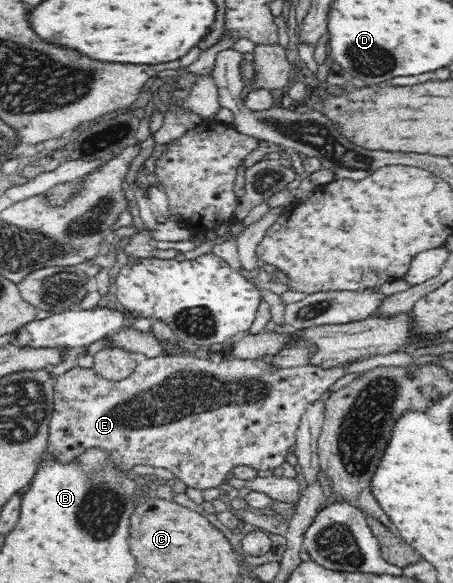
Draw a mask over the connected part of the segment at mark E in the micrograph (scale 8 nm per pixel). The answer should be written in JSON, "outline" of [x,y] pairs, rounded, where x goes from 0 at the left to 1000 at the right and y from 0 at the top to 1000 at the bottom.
{"outline":[[[351,611],[342,614],[325,612],[307,621],[298,635],[265,654],[243,654],[219,645],[203,631],[183,631],[170,626],[141,642],[126,645],[117,659],[117,710],[108,720],[106,768],[117,784],[130,791],[150,794],[168,791],[168,786],[192,770],[223,767],[241,777],[241,787],[258,794],[263,804],[280,808],[302,796],[327,796],[342,804],[360,803],[375,806],[391,820],[397,820],[415,835],[453,840],[455,837],[475,837],[501,820],[510,803],[517,799],[552,799],[563,806],[603,806],[629,792],[634,772],[647,765],[653,756],[653,741],[673,707],[675,696],[709,683],[709,676],[726,669],[726,662],[740,659],[748,648],[762,645],[766,631],[777,624],[768,623],[744,626],[724,633],[709,628],[678,626],[647,631],[616,631],[607,626],[587,624],[572,616],[528,616],[506,614],[503,617],[477,623],[446,614],[408,611]]]}

